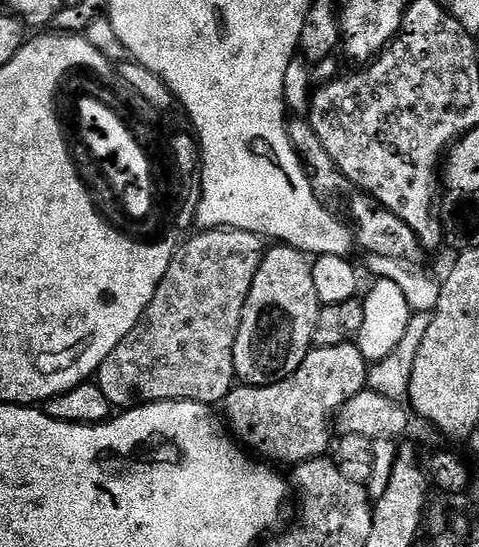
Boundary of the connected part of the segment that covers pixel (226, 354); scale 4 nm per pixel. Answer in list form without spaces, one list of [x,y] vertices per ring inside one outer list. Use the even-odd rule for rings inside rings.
[[[230,228],[198,233],[176,249],[141,320],[137,320],[133,332],[129,332],[129,336],[125,336],[125,340],[121,340],[121,344],[117,344],[117,348],[113,348],[99,366],[97,385],[101,392],[105,392],[105,400],[109,400],[113,408],[142,406],[144,402],[216,404],[226,396],[227,382],[236,381],[233,347],[241,328],[243,305],[263,259],[265,242],[258,234]]]

